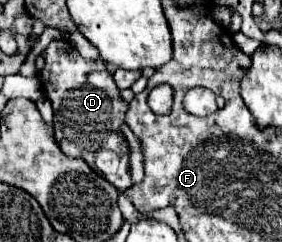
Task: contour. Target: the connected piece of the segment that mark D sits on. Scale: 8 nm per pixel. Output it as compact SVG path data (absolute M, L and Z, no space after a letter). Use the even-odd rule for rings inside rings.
M51 41L49 47L43 51L43 59L45 67L39 73L39 81L43 83L43 93L47 95L55 111L53 129L57 145L67 157L81 157L85 163L91 165L95 173L105 177L117 189L129 189L133 185L129 179L129 147L119 131L119 125L125 119L127 103L121 99L111 75L107 75L105 63L101 59L85 61L67 41ZM103 149L109 149L119 157L117 175L103 175L97 169L97 155Z

